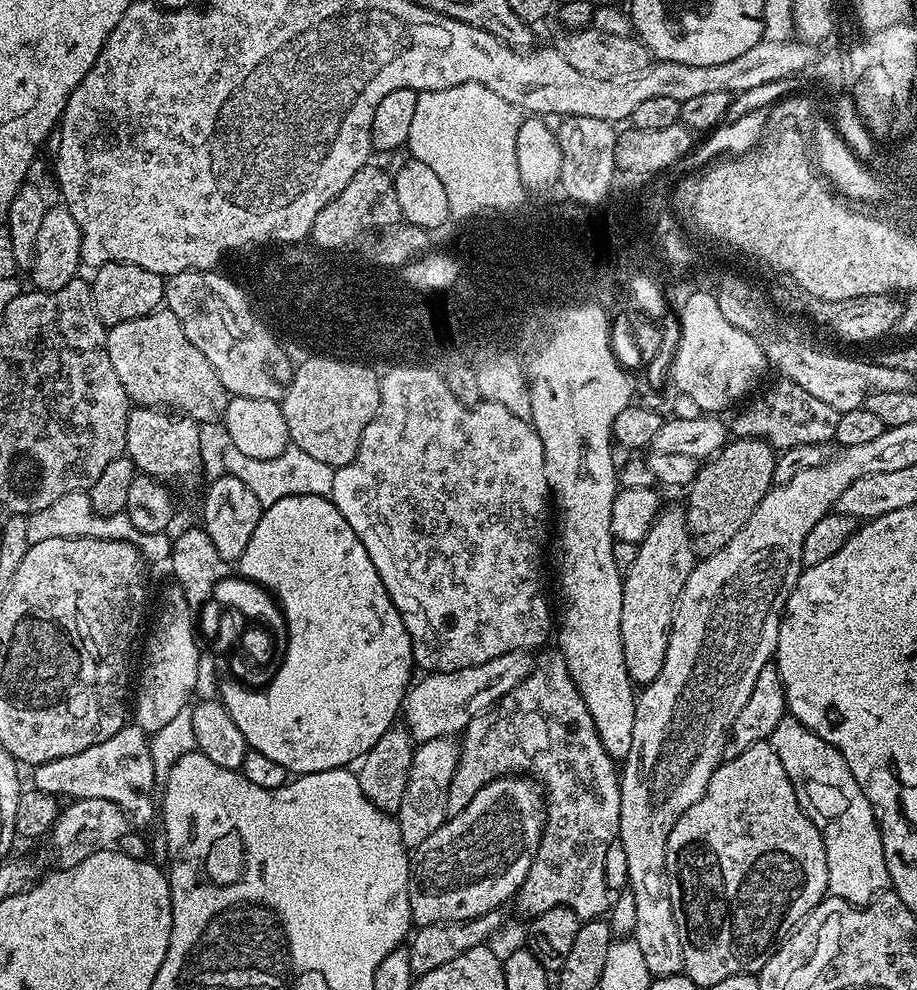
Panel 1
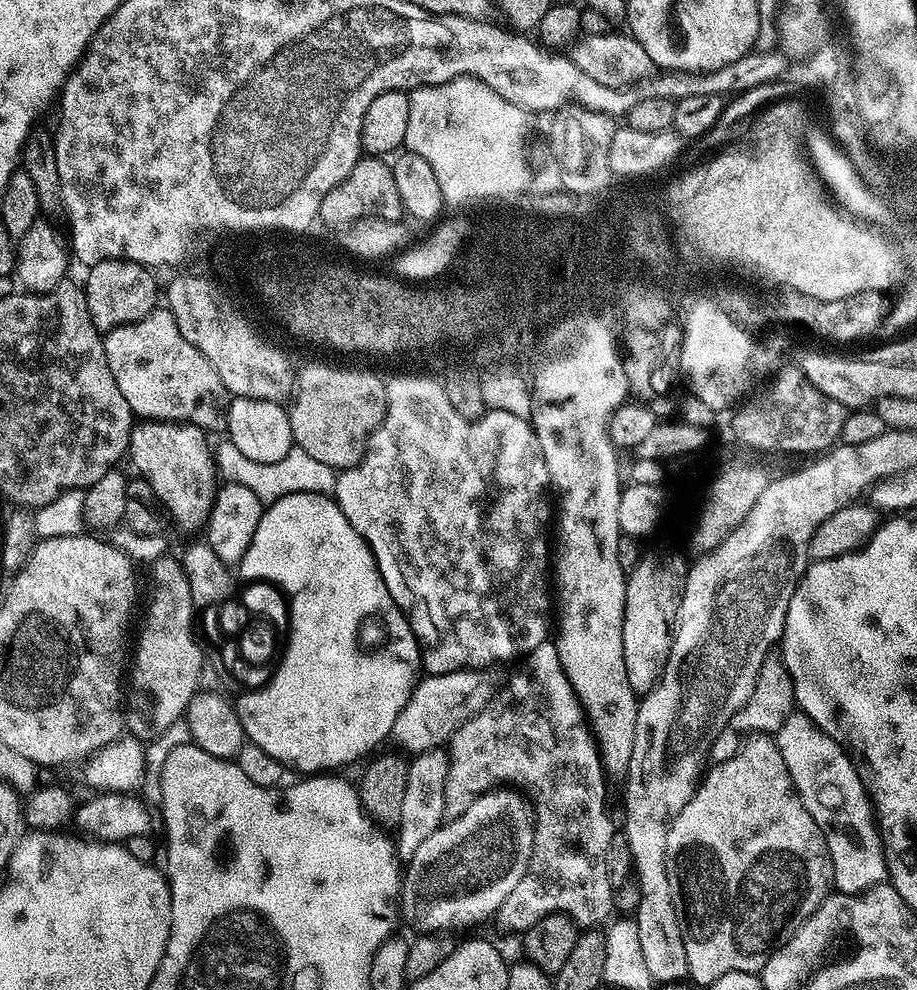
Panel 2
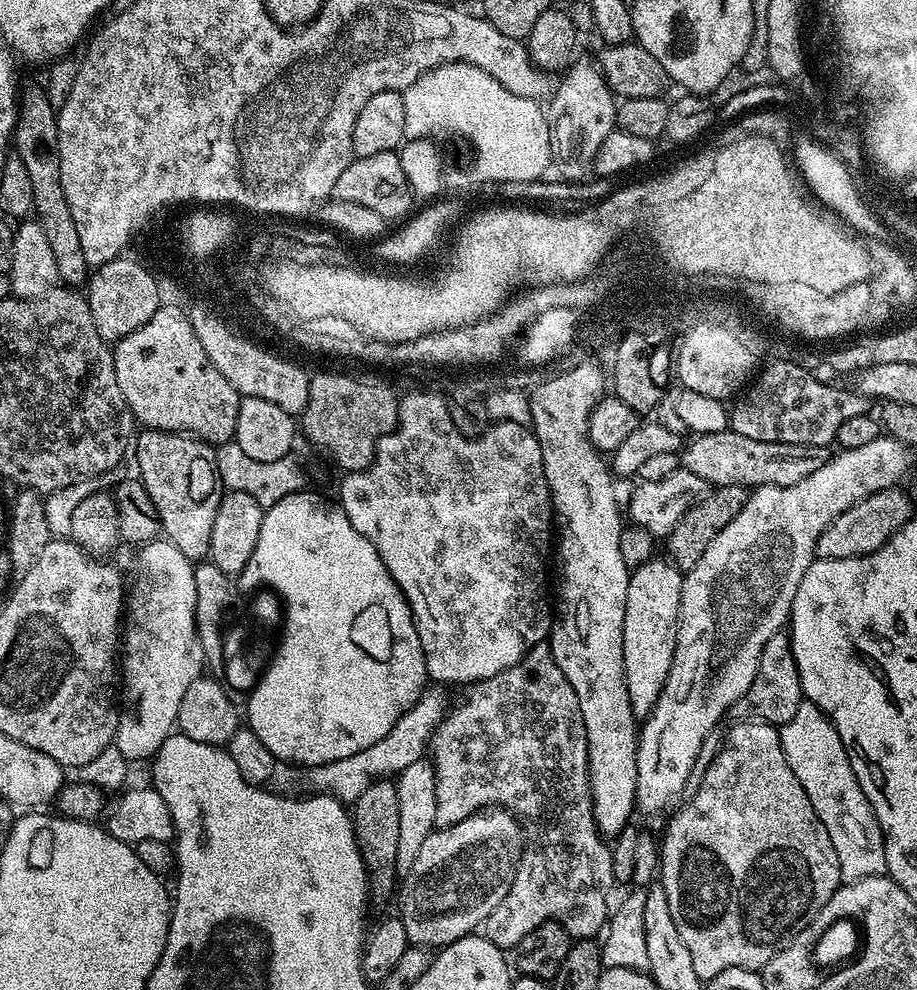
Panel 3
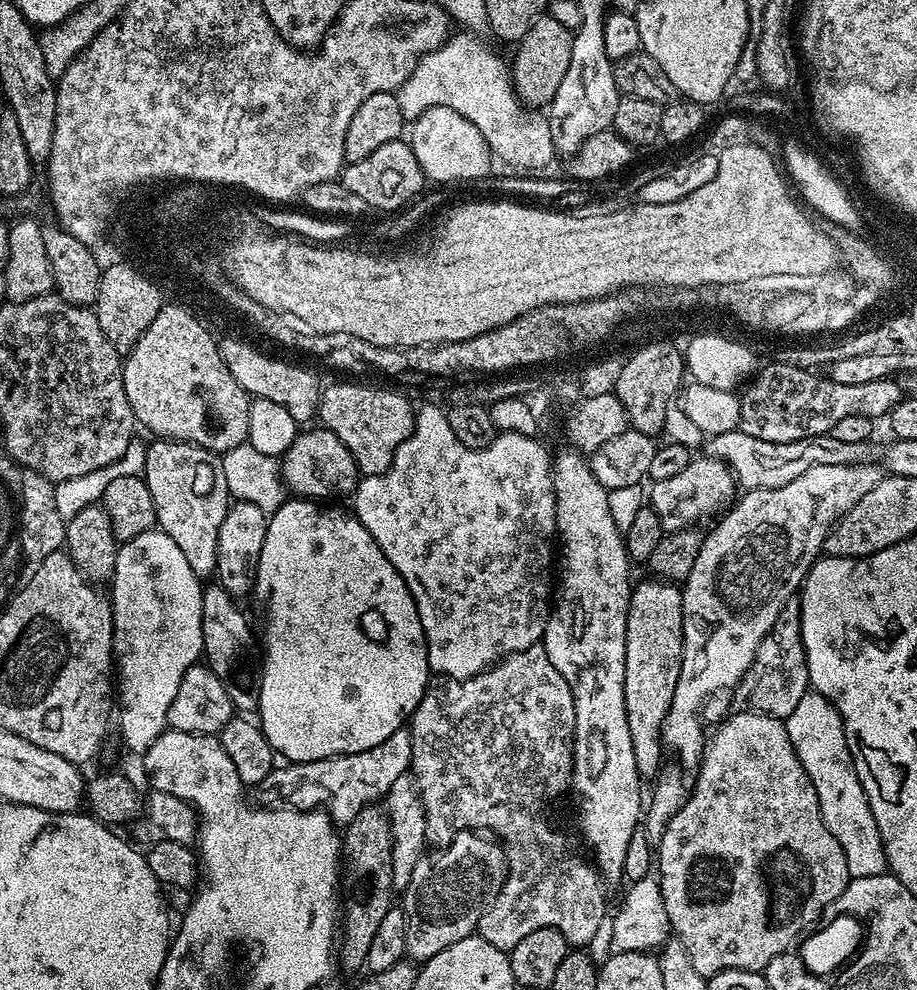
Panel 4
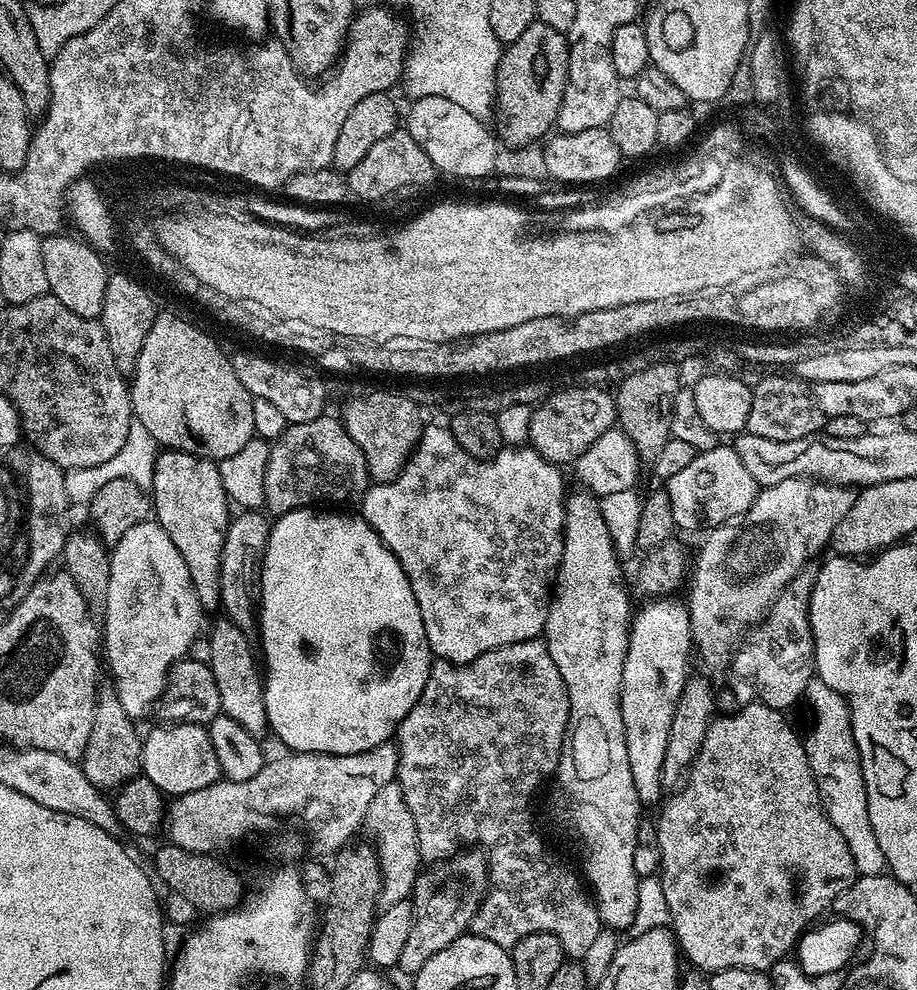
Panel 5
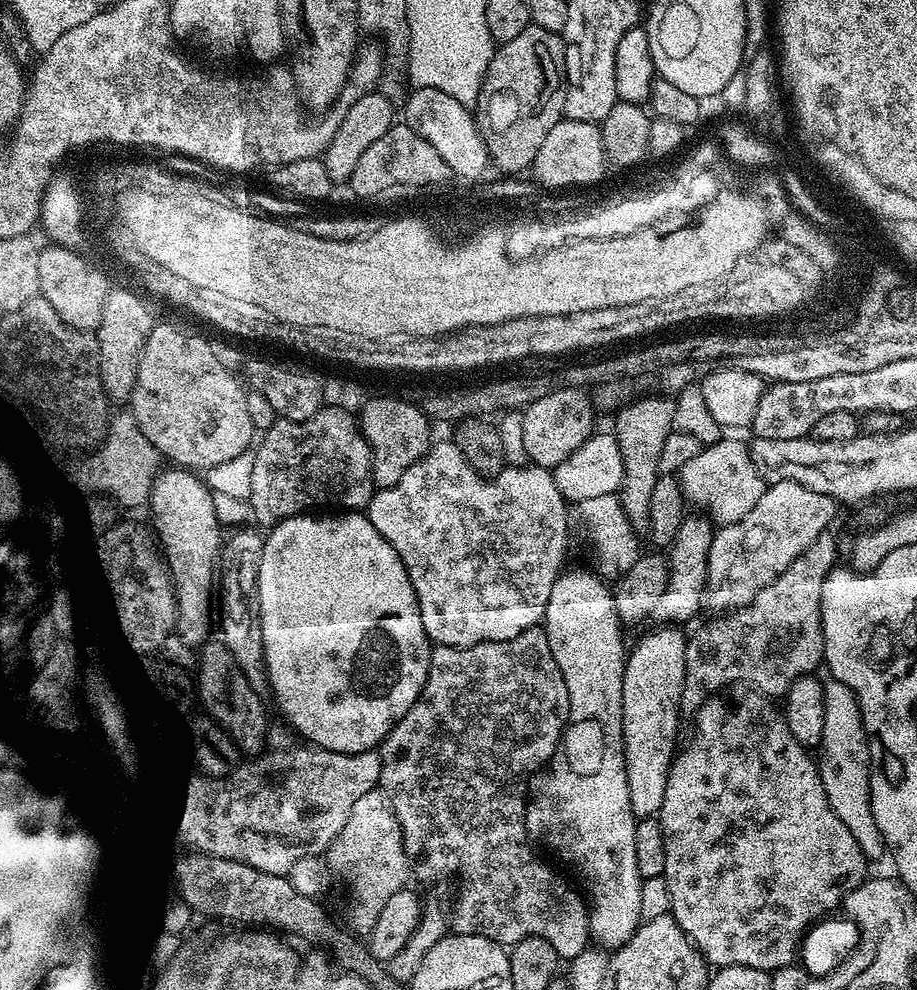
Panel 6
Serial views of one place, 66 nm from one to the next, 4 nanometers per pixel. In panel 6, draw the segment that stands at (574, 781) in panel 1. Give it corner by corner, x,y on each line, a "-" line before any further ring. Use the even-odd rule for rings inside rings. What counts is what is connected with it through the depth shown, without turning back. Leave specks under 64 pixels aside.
537,626
526,630
522,634
518,634
518,638
510,638
509,640
503,640
502,642
482,642
481,644
475,644
469,648
445,648
443,646
437,647
432,653
432,663
434,665
429,677
428,683
424,685
424,690
421,692
420,697
416,699
416,705
407,712
404,717
398,721
392,728
392,733
388,735
387,740
384,741
382,748
386,753
387,763
390,765
390,776
392,772
392,788
390,792
393,797
398,798
398,808
402,813
403,823
406,825
406,836
410,841
411,851
420,859
420,868
428,876
433,876
434,879
440,880
443,876
461,876
464,881
461,882
460,897
456,900
456,916
454,912
454,928
459,935
462,936
485,936
488,940
495,940
495,942
503,947
510,948
512,945
517,944
520,941
524,941
528,937
542,936
547,941
551,942
551,945
556,949
560,958
565,961
572,961
574,957
577,957
582,950
588,948
591,943
591,927
590,927
590,908
585,900
585,897
581,894
581,891
577,890
556,870
554,870
541,856
538,854
536,848
537,845
533,842
531,836
526,830
525,824
525,807
526,797
528,794
528,785
530,778
535,776
537,772
541,771
551,761
552,757
557,755
558,749
562,743
562,737
564,735
564,729
568,726
568,707
570,706
570,698
568,697
568,691
566,690
566,682
562,678
562,670
558,666
558,662
551,650
551,644
548,641
548,636
545,634
543,627

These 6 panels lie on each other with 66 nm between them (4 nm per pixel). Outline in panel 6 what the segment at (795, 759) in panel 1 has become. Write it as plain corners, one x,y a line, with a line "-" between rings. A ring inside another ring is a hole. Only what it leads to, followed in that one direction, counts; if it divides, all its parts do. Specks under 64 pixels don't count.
828,678
823,681
825,700
825,729
822,730
818,747
818,767
830,810
842,818
846,830
854,834
854,842
862,848
862,854
869,861
876,862
880,855
885,855
884,839
874,822
874,810
870,802
870,774
872,759
868,753
868,738
856,695
842,682

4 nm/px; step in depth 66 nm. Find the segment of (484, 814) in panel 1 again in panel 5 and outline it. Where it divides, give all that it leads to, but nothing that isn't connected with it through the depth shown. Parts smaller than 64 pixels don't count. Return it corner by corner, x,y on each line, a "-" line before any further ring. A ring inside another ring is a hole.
461,850
455,856
425,867
415,877
414,883
416,885
412,888
412,896
410,895
412,905
410,938
406,938
406,946
402,946
398,965
399,971
409,972
409,974
420,972
422,966
426,966
426,962
430,962
430,958
434,958
434,954
438,954
438,950
446,950
446,946
450,946
450,942
454,942
459,936
465,935
469,931
472,919
480,908
480,903
488,895
488,857
480,850

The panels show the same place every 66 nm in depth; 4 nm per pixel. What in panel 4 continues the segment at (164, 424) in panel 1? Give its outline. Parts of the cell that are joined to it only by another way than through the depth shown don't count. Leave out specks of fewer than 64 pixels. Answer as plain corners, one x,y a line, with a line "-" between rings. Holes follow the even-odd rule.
167,438
153,439
153,444
150,443
144,450
144,471
142,473
143,480
148,484
150,490
150,498
154,498
154,510
156,511
156,523
161,532
170,534
170,538
174,538
174,542
178,542
178,547
181,548
182,554
186,557
186,562
190,565
190,570
194,570
194,574
201,578
211,577
216,571
216,559
218,558
218,530
222,530
222,518
226,518
228,513
228,505
230,497
228,487
226,486
226,474
222,474
222,459
217,453
199,448
198,445
185,442
183,440
170,440

